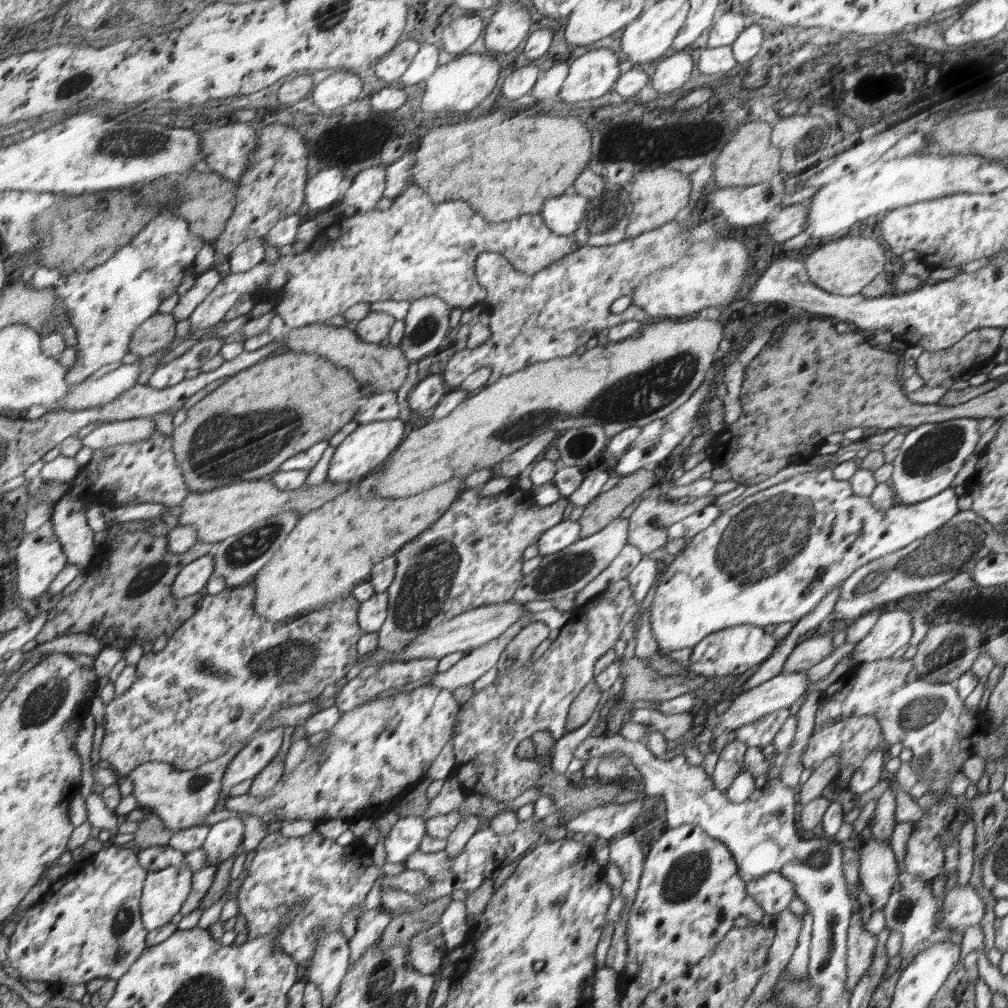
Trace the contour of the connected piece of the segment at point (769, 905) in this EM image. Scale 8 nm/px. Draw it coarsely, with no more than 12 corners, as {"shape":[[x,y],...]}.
{"shape":[[776,872],[747,881],[772,916],[789,908],[794,883]]}

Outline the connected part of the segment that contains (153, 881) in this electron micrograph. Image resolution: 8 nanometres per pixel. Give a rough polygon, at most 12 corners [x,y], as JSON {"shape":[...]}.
{"shape":[[184,862],[148,876],[143,921],[170,924],[194,890]]}

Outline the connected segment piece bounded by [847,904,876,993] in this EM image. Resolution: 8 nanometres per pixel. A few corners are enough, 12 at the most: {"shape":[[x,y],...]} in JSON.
{"shape":[[856,904],[847,934],[848,992],[867,974],[876,938]]}

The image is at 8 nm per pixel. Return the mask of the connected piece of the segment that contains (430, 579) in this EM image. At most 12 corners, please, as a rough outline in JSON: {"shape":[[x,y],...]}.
{"shape":[[517,485],[464,489],[396,554],[377,646],[512,599],[563,523]]}

